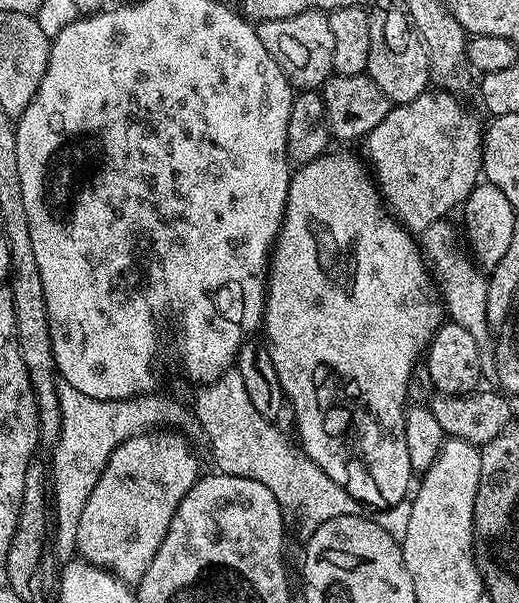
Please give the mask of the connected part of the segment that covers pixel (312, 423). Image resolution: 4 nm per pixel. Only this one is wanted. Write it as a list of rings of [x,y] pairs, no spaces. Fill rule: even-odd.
[[[333,153],[322,154],[311,164],[300,167],[289,179],[283,224],[277,234],[277,241],[273,243],[273,253],[269,260],[269,277],[265,287],[263,341],[269,348],[275,372],[279,372],[279,384],[291,410],[293,406],[297,434],[301,437],[300,449],[305,457],[312,460],[319,468],[323,468],[323,472],[334,478],[351,497],[359,500],[362,507],[384,508],[406,501],[410,493],[409,481],[412,478],[414,481],[415,478],[415,472],[411,468],[411,456],[407,456],[405,435],[408,382],[412,380],[413,370],[428,351],[433,333],[443,324],[443,306],[439,301],[438,287],[431,277],[430,267],[423,257],[418,239],[383,205],[376,181],[371,177],[370,167],[362,159],[361,163],[353,154]]]

